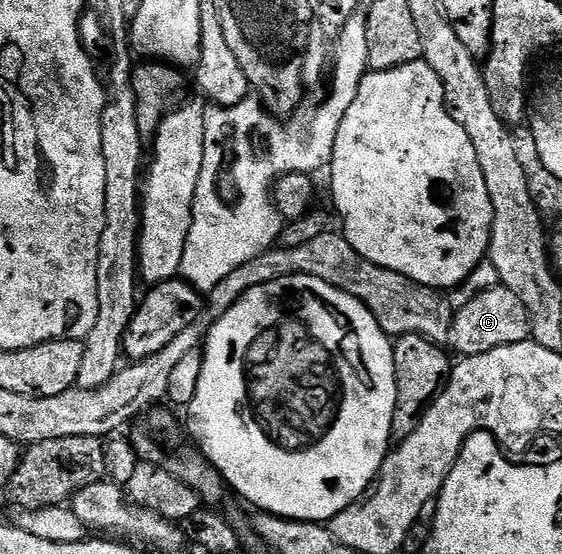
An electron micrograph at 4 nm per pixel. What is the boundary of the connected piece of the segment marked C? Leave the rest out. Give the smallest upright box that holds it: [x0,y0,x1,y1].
[447,286,530,356]

